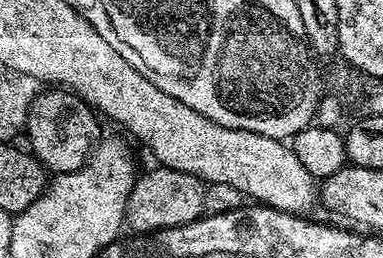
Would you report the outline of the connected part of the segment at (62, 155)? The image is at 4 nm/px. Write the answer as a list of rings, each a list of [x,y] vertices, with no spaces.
[[[50,87],[39,92],[30,105],[26,116],[25,136],[30,136],[29,152],[51,174],[76,171],[90,158],[90,150],[96,144],[98,121],[95,110],[87,105],[77,93],[62,87]]]

